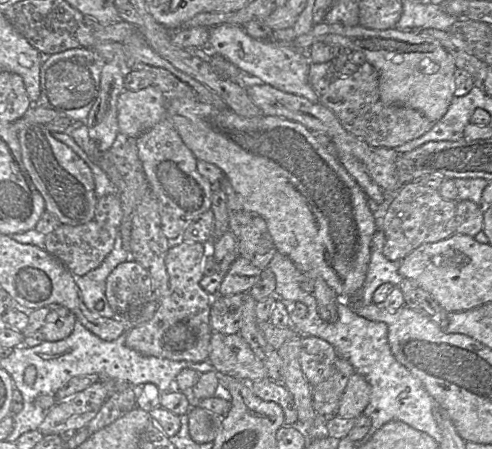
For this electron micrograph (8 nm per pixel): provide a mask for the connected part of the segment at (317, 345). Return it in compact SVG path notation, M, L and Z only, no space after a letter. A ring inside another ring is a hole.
M302 336L299 361L302 372L312 387L325 381L333 373L337 357L334 346L326 340Z

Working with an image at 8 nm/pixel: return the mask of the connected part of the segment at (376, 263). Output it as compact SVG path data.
M383 230L374 234L371 243L371 255L368 264L365 282L360 291L351 299L342 298L345 302L352 303L352 306L363 306L372 303L373 294L376 289L384 284L390 283L399 286L403 277L398 270L401 261L390 261L383 254L385 235Z

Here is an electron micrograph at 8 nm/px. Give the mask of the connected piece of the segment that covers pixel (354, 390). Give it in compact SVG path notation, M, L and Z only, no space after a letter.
M354 373L348 380L337 415L358 418L369 404L371 387L362 375Z

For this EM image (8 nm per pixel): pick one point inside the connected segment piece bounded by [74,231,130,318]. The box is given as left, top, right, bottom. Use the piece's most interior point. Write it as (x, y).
(92, 285)

